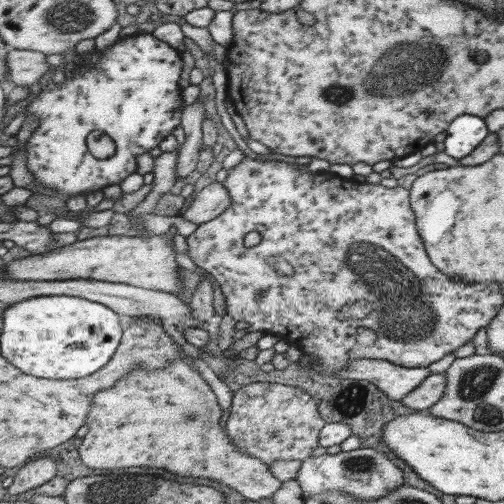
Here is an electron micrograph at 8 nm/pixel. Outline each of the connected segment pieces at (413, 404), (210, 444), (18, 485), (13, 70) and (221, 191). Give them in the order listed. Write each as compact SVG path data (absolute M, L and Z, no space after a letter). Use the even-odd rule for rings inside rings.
M436 373L421 380L421 384L403 397L399 404L412 411L426 412L444 393L445 375Z
M177 359L165 369L147 371L140 368L138 372L123 377L113 387L94 396L86 423L88 433L78 452L83 465L90 469L161 468L183 478L216 480L235 488L249 500L271 498L283 482L274 476L263 460L241 451L241 447L237 447L230 438L226 427L221 426L221 420L223 408L219 406L213 388L201 378L199 371Z
M51 458L33 460L17 472L7 490L9 494L23 494L51 482L55 476L57 476L57 464Z
M11 49L7 57L8 83L17 86L33 86L49 72L47 54L35 50Z
M213 182L197 194L181 216L185 221L200 225L217 219L231 206L231 194L221 182Z

